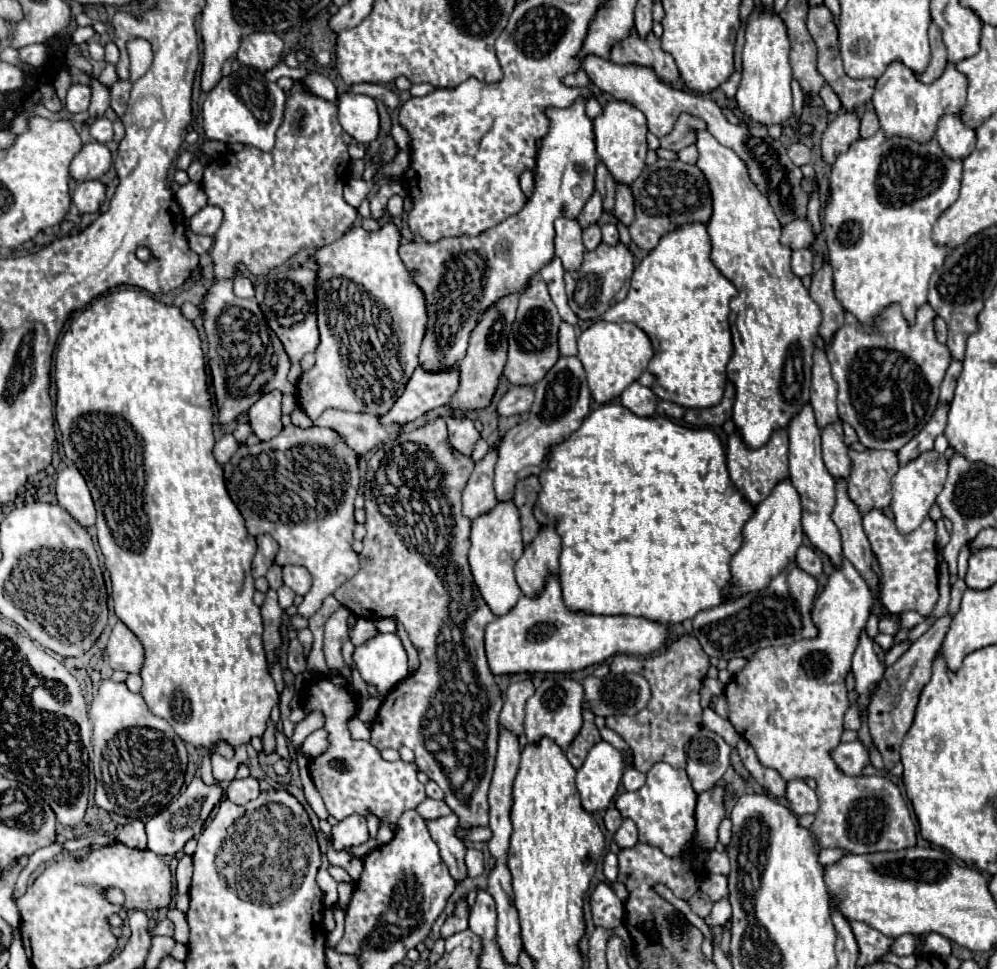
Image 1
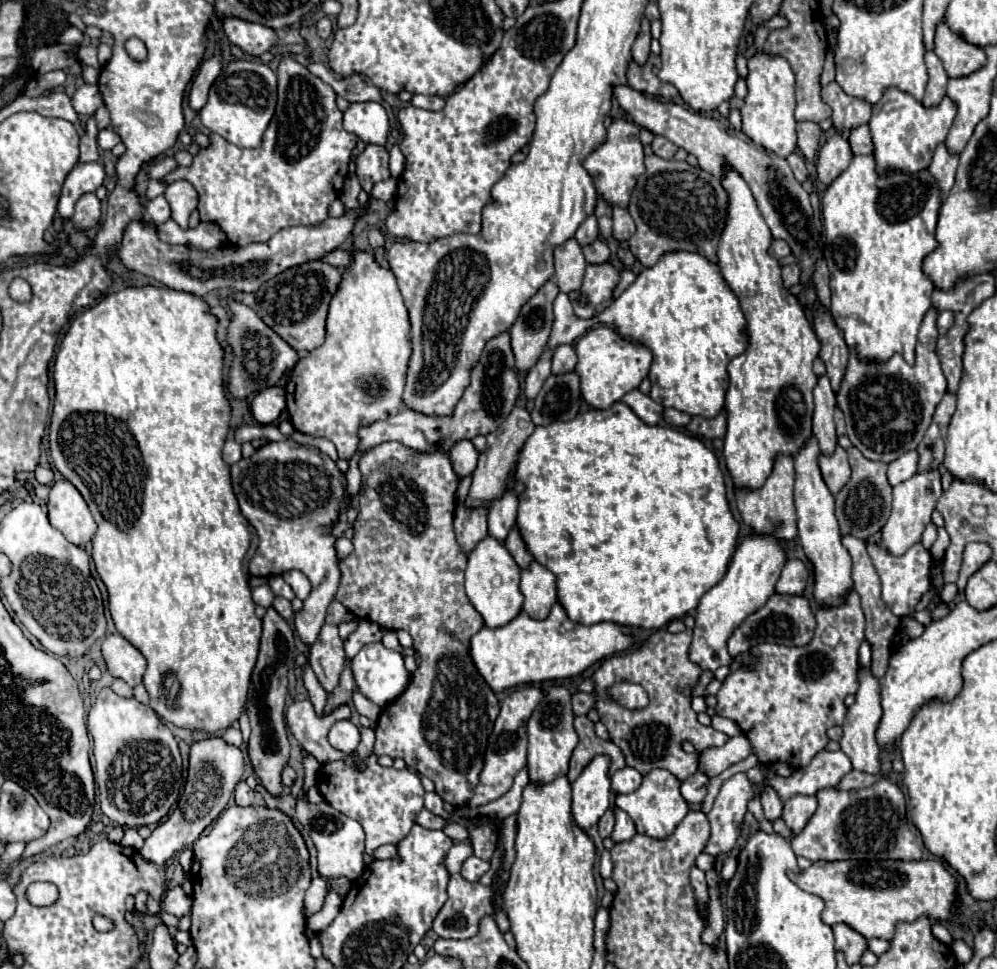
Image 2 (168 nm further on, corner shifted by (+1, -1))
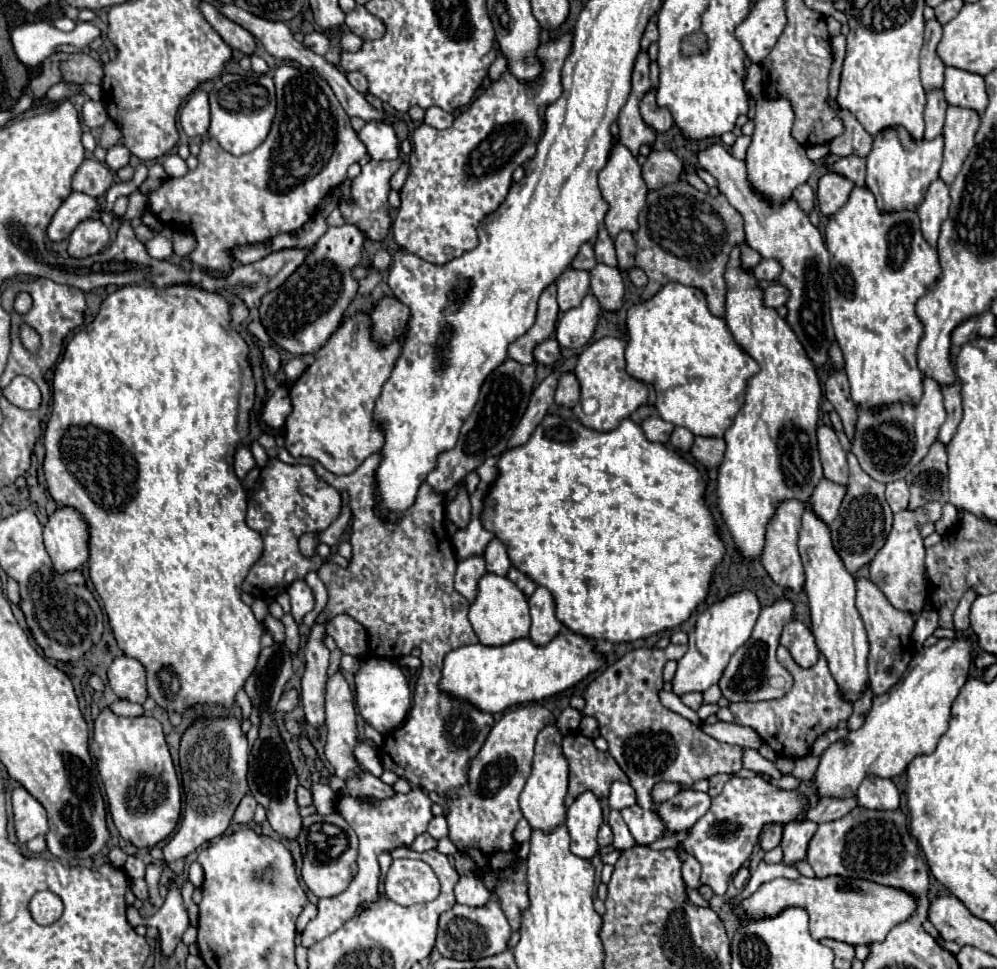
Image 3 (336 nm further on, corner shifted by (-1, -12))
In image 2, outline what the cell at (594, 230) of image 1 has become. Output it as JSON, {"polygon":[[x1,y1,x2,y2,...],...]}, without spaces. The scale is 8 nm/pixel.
{"polygon":[[596,240,594,244,584,248,584,256,586,256,588,264,604,264,604,262,610,262,612,254,602,240]]}

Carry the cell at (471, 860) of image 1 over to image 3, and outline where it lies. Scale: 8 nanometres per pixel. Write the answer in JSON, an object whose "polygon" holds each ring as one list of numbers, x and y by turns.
{"polygon":[[460,877,456,885,456,903,480,907,488,901,488,889,478,877]]}

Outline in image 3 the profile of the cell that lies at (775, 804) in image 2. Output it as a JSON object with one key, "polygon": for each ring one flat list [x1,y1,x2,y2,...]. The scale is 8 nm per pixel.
{"polygon":[[770,823,770,825,766,825,766,829,760,835,760,845,764,851,770,851,780,843,780,839,782,839,782,825]]}

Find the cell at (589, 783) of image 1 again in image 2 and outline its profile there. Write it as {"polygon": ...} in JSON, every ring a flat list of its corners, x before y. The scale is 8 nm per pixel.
{"polygon":[[600,754,584,768,584,772,574,782,572,820,584,832,590,830,610,806,608,766,610,760]]}

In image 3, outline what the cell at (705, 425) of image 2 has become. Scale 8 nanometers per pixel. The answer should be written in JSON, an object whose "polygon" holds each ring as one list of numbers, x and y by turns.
{"polygon":[[696,437,694,445,690,449,692,457,700,463,704,463,708,469,720,465,726,451,726,443,722,437]]}

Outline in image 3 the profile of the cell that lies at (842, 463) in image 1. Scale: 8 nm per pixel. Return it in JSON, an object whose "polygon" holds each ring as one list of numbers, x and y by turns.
{"polygon":[[822,477,820,483,816,485,814,493,812,493,810,505,812,505,814,513,830,525,834,521,834,517,838,515,844,493,846,493,844,485,836,485,834,481,828,481,826,477]]}

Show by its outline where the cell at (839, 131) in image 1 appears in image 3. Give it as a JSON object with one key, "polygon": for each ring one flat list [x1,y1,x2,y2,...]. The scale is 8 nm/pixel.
{"polygon":[[824,173,818,181,818,207,824,215,834,215,850,197,852,191,852,181,848,177,840,177,840,173]]}

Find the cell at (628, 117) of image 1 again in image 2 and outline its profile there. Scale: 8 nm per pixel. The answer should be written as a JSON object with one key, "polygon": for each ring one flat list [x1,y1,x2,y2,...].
{"polygon":[[614,120,608,128,608,140,586,158,584,168,592,176,596,192,604,202,608,202,610,206,626,208,638,178,644,174,644,150,638,138,638,128,632,122]]}

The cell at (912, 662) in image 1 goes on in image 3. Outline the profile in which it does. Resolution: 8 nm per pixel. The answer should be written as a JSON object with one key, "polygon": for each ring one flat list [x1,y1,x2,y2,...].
{"polygon":[[822,797,814,805,814,809,806,811,806,819,812,819,816,823,824,821,834,821,856,809,856,797,846,797,846,799,836,799,836,797]]}

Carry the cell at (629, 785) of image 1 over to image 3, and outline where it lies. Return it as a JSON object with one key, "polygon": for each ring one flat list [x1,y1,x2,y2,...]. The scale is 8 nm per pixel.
{"polygon":[[614,781,612,783,612,789,610,789,610,807,612,809,624,809,624,807,630,807,636,803,636,793,632,789,630,783,622,783,622,781]]}

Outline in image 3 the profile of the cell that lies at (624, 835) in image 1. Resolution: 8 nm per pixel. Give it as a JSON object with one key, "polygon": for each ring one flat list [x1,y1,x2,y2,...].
{"polygon":[[610,811,610,815,608,815,608,825,612,827,612,833,614,833,614,843,612,843,612,845,614,845,618,851,630,849,630,847,636,845,636,839,634,839,632,833,628,831,624,819,620,817,620,811]]}

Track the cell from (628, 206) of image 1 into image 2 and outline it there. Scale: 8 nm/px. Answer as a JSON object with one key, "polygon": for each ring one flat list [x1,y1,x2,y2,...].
{"polygon":[[614,208,614,238,618,242,626,242,634,232,636,232,636,226,634,226,634,220,630,218,628,210,626,208]]}

